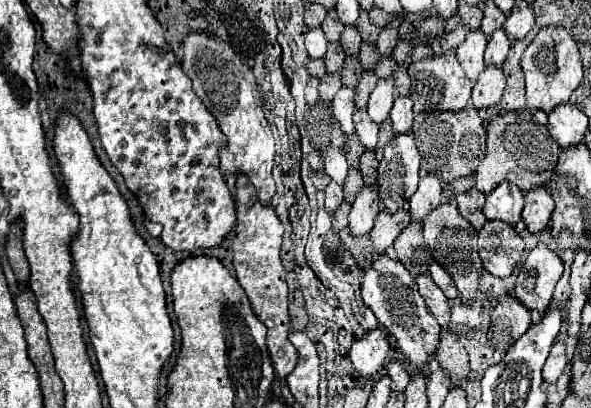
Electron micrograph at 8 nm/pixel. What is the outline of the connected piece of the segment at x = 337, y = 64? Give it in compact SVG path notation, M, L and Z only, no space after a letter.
M338 42L328 44L328 52L324 56L324 62L326 62L326 68L328 68L330 74L338 74L342 70L344 58L346 58L346 54L344 54L344 50L342 50L342 46Z

